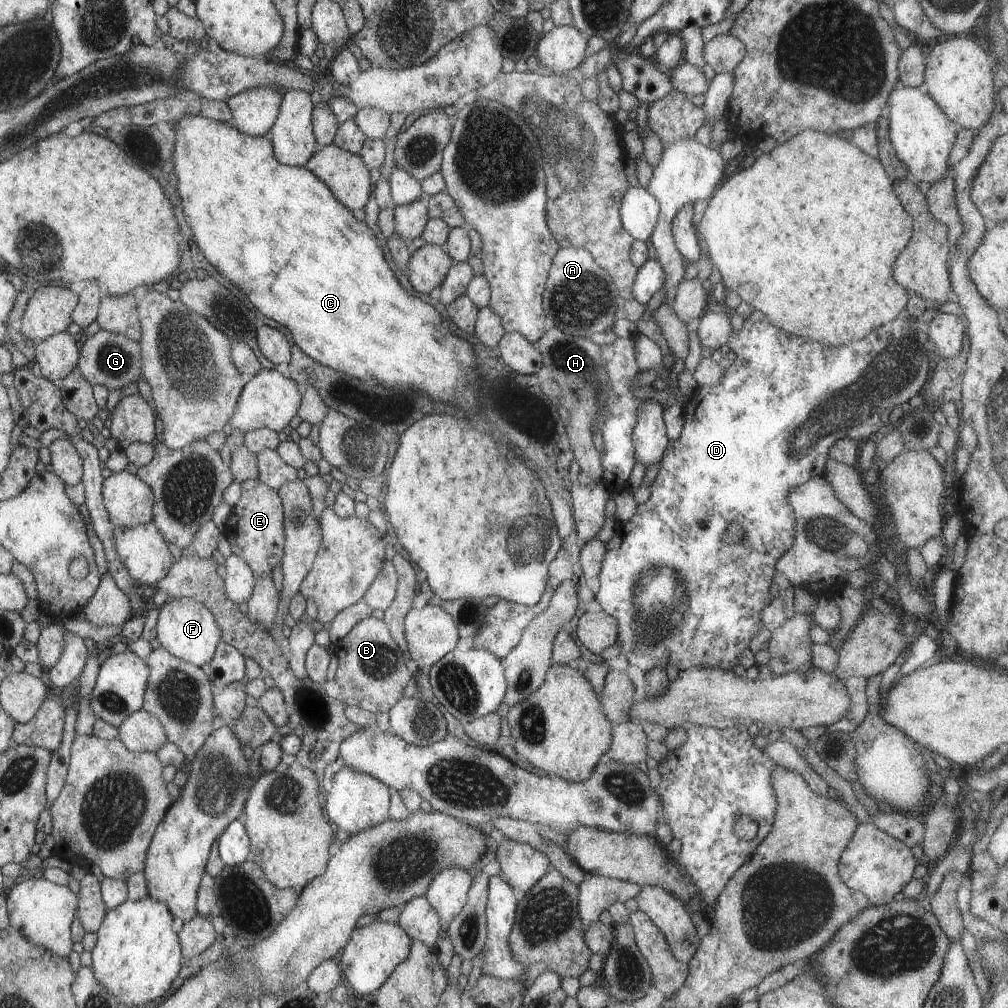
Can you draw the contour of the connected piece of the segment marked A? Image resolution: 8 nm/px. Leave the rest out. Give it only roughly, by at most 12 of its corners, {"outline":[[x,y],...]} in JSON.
{"outline":[[560,247],[543,295],[552,326],[590,339],[620,303],[588,250]]}

